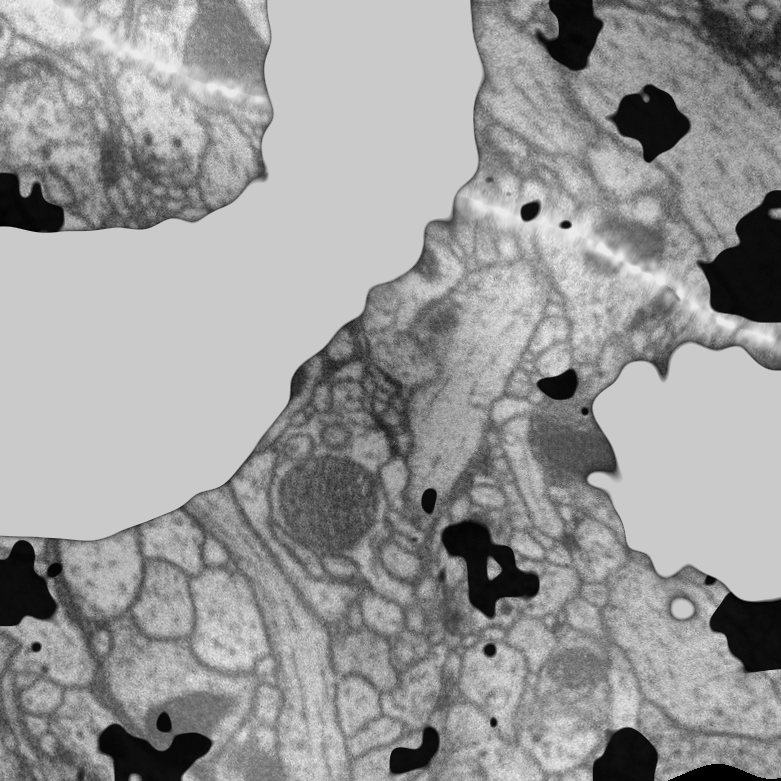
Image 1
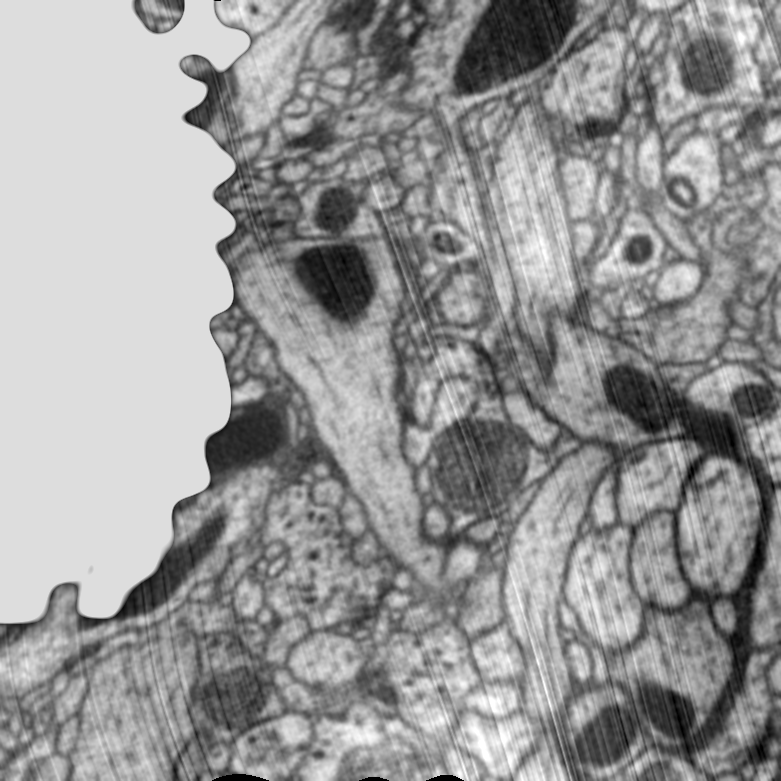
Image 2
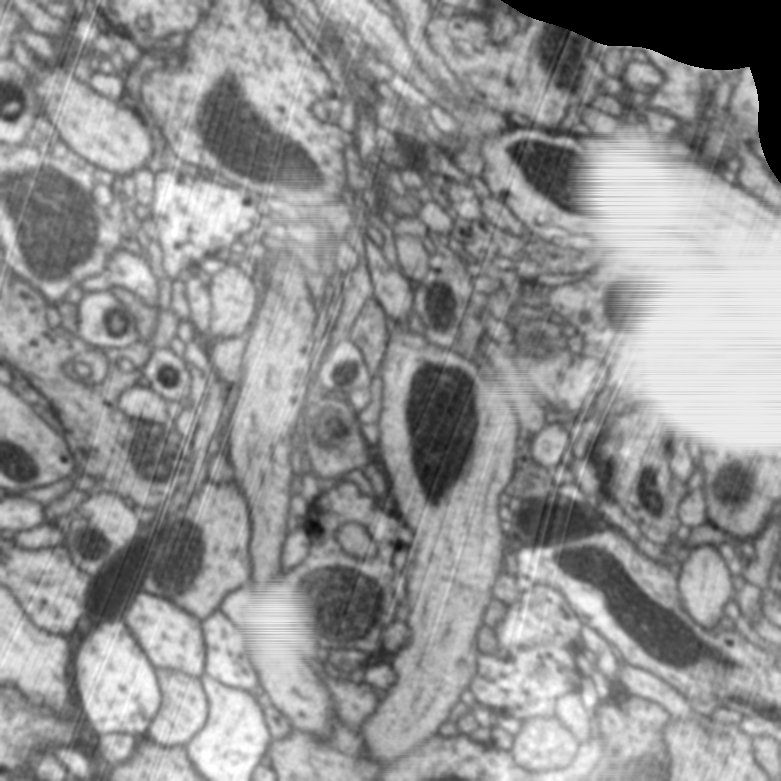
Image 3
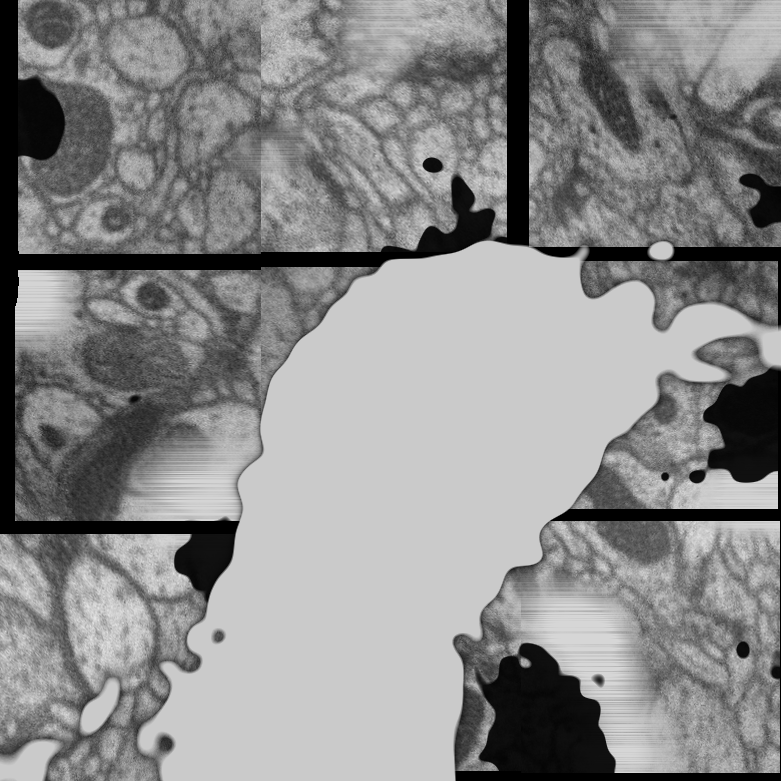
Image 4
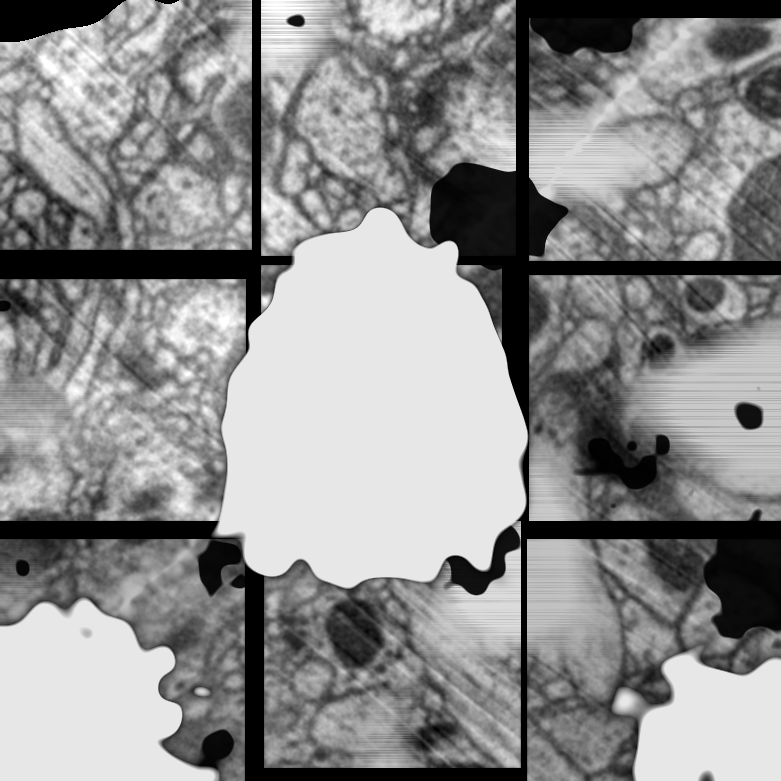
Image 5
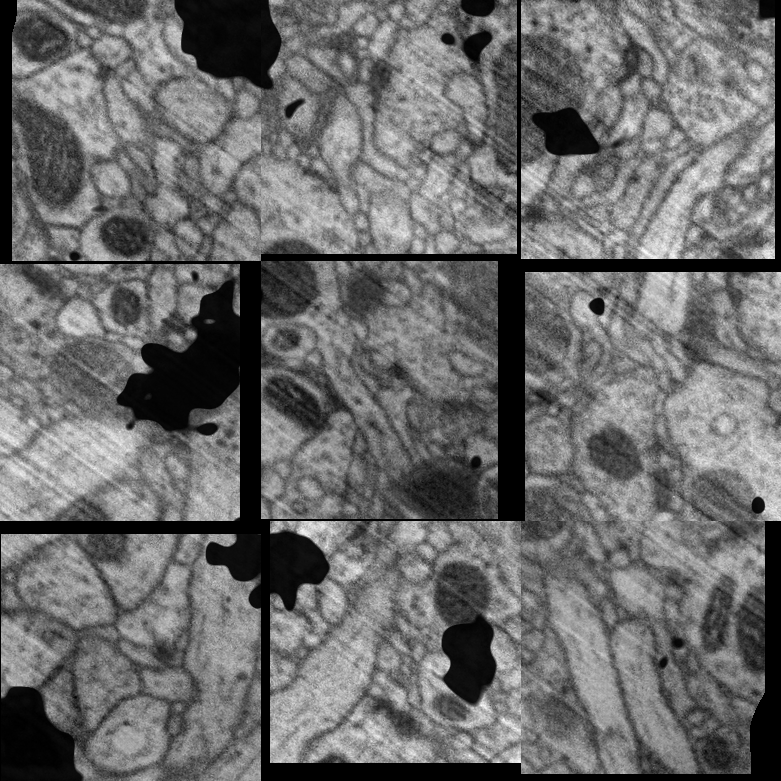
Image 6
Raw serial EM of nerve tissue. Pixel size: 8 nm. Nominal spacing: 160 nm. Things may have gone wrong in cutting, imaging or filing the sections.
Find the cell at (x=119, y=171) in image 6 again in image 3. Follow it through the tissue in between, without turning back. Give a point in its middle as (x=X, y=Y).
(x=124, y=270)

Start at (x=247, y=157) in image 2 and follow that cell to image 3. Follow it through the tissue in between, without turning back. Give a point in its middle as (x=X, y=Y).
(x=493, y=210)

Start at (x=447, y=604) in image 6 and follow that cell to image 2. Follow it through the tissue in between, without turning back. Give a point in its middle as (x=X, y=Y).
(x=319, y=582)

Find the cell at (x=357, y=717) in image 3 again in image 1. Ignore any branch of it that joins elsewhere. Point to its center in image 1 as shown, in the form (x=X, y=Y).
(x=362, y=653)

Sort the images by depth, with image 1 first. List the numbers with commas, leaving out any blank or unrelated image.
1, 2, 3, 4, 5, 6

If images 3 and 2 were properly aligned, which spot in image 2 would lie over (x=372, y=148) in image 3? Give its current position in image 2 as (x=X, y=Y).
(x=394, y=61)

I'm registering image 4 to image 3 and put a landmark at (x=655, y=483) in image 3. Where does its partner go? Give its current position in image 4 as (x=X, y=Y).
(x=677, y=413)

